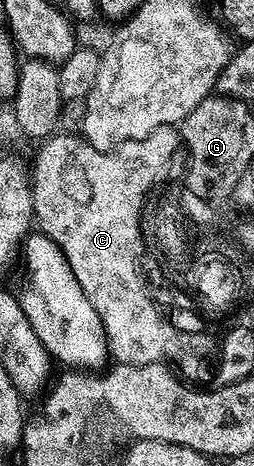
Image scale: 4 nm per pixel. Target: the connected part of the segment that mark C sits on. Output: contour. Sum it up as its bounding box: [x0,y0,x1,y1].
[30,126,180,366]

